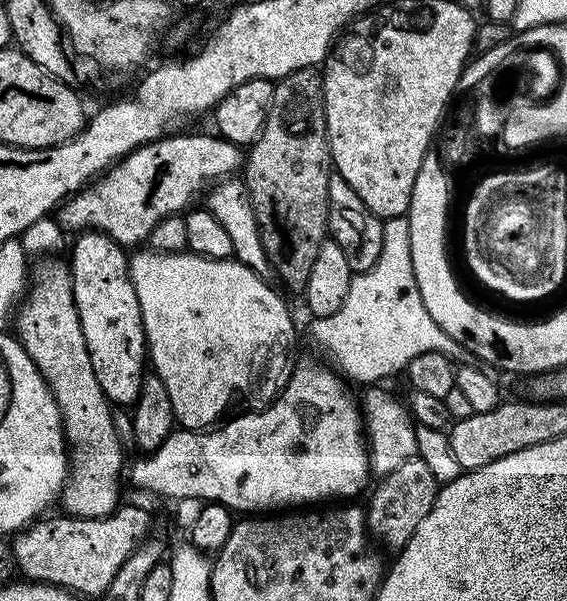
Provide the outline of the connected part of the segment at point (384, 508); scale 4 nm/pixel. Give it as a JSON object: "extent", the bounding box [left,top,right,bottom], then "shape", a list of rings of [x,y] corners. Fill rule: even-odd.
{"extent":[365,456,439,551],"shape":[[[418,456],[410,458],[377,482],[377,486],[372,486],[373,494],[365,509],[365,523],[374,538],[381,537],[383,544],[390,545],[393,551],[400,551],[411,535],[415,535],[415,527],[423,523],[427,511],[431,511],[437,498],[439,482],[435,475],[431,475],[427,463],[423,463],[423,459]]]}

